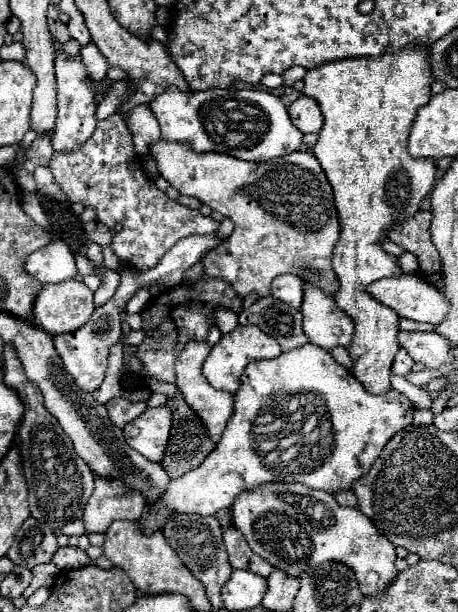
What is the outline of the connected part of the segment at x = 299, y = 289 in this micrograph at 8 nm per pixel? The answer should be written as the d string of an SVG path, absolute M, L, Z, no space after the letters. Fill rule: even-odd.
M281 274L271 282L271 296L299 308L303 302L303 280L295 274Z

